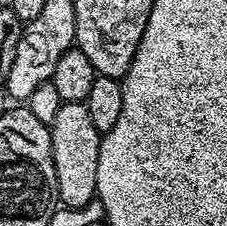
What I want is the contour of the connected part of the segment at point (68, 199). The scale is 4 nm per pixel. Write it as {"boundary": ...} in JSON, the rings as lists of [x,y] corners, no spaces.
{"boundary":[[[67,101],[56,111],[56,119],[49,122],[50,142],[52,143],[52,159],[56,167],[56,183],[58,184],[57,200],[65,208],[79,209],[95,200],[96,163],[100,159],[100,143],[102,138],[98,128],[92,123],[85,104],[80,101]]]}

